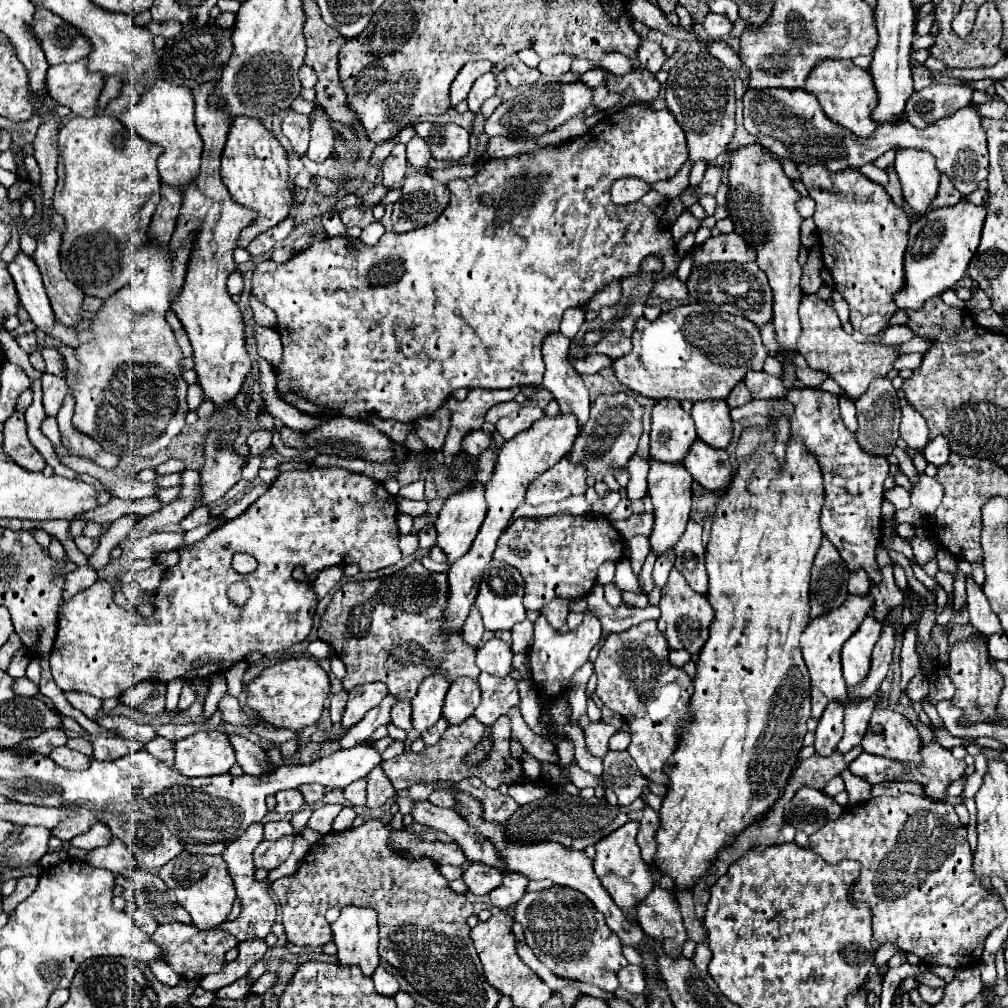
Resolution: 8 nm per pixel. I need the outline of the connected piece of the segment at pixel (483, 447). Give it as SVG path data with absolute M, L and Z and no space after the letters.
M476 430L476 432L470 432L466 438L464 438L464 448L470 456L482 456L484 452L490 450L490 436L484 434L482 430Z

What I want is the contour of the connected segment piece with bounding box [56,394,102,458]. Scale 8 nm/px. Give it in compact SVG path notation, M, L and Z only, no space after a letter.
M72 394L66 396L56 420L60 426L60 436L62 436L62 444L64 448L72 454L72 456L82 456L82 458L96 458L100 454L100 444L96 444L96 440L88 438L88 436L80 436L74 428L72 428L72 412L74 412L74 400Z

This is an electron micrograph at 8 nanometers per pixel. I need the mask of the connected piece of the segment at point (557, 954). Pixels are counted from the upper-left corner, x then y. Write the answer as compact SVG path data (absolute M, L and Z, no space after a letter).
M552 886L542 892L528 892L518 904L514 920L524 926L526 944L558 978L588 982L604 992L614 994L618 988L618 970L628 964L622 954L622 944L616 934L606 928L604 916L596 912L594 904L572 888Z

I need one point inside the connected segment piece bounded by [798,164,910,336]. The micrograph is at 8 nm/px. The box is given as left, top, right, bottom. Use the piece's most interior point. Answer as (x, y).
(863, 234)

